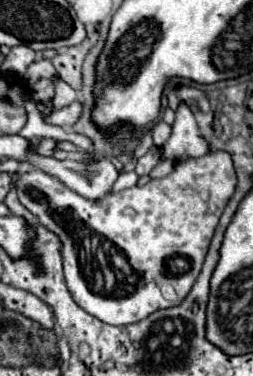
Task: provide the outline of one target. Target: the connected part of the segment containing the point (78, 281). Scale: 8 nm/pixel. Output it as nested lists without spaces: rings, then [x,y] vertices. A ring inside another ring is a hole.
[[[213,151],[213,153],[207,153],[203,157],[197,157],[197,159],[189,159],[185,163],[179,163],[167,177],[163,179],[153,179],[149,181],[147,185],[143,187],[131,187],[131,189],[125,189],[121,193],[113,193],[113,195],[105,195],[103,199],[97,199],[97,201],[91,201],[91,199],[83,199],[81,195],[77,195],[75,191],[71,191],[65,183],[61,183],[59,179],[35,169],[35,171],[29,171],[29,173],[21,173],[19,179],[17,179],[17,195],[19,195],[19,201],[23,207],[27,207],[37,219],[39,219],[39,225],[53,231],[59,241],[61,241],[61,259],[63,259],[63,271],[65,271],[65,281],[67,281],[67,287],[69,287],[69,293],[73,295],[73,299],[77,301],[79,307],[83,307],[87,313],[95,315],[97,319],[101,319],[103,323],[109,323],[109,325],[131,325],[131,323],[139,323],[141,319],[149,317],[151,313],[159,311],[159,309],[169,309],[169,307],[175,307],[179,305],[187,293],[191,291],[197,275],[201,273],[201,267],[203,267],[203,259],[207,255],[207,249],[209,249],[209,243],[211,243],[211,235],[215,233],[215,227],[219,223],[219,217],[225,209],[225,205],[229,203],[229,199],[233,197],[235,193],[235,171],[233,171],[233,161],[229,157],[229,153],[225,151]],[[117,249],[121,249],[127,257],[127,263],[129,265],[117,265]]]

